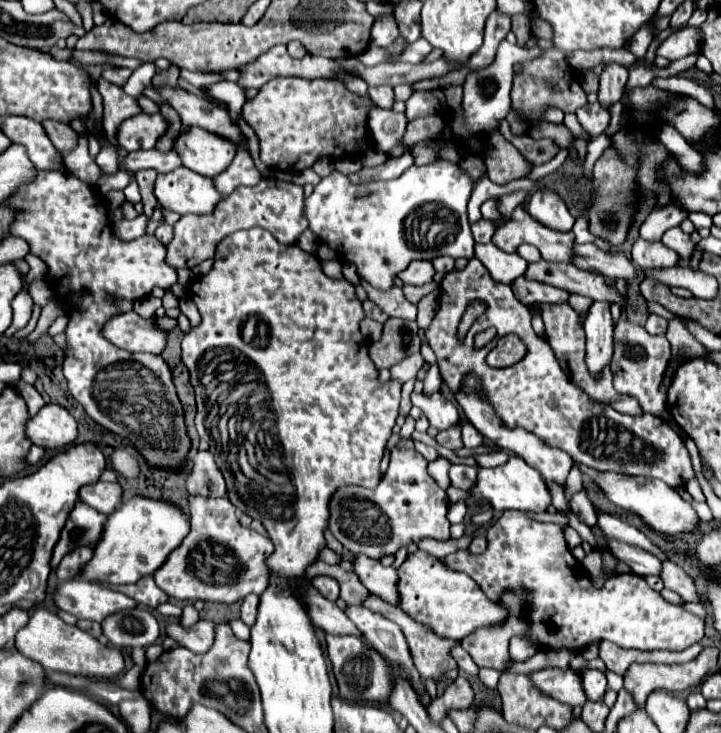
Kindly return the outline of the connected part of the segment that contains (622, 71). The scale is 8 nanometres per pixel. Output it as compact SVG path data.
M608 63L600 75L600 91L598 91L598 101L604 105L604 109L610 109L610 105L622 99L626 83L628 83L628 69L618 63Z

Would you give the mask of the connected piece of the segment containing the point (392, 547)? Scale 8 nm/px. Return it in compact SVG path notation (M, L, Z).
M394 449L392 463L388 465L386 475L378 483L376 489L364 487L342 487L334 493L330 501L330 531L344 545L348 553L366 555L370 559L380 559L384 555L396 555L402 547L410 543L420 543L424 537L432 537L438 541L450 539L450 521L446 519L448 511L448 495L438 483L428 475L428 461L414 449Z

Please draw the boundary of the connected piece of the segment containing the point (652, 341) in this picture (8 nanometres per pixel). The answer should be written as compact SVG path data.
M616 321L614 325L614 359L612 359L612 375L616 379L616 391L624 395L632 395L640 401L646 413L652 413L670 423L677 425L666 409L667 395L660 392L662 375L670 361L670 343L666 337L648 335L644 327L634 325L630 321Z

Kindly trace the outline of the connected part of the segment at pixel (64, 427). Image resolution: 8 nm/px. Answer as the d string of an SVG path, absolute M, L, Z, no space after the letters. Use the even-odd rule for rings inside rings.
M44 405L30 421L26 421L26 437L42 449L72 443L76 435L76 421L62 405Z

